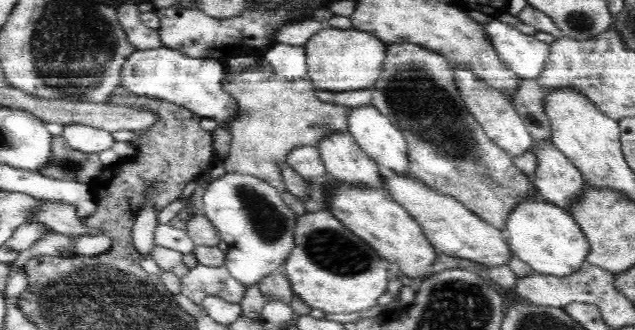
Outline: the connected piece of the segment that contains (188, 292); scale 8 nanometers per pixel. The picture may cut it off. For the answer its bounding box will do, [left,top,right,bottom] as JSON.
[181,263,245,305]

